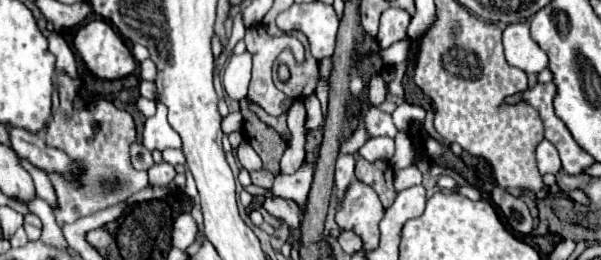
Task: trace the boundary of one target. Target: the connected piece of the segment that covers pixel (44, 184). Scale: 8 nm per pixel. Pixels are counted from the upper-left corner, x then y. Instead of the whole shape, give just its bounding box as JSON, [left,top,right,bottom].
[20,160,58,208]

